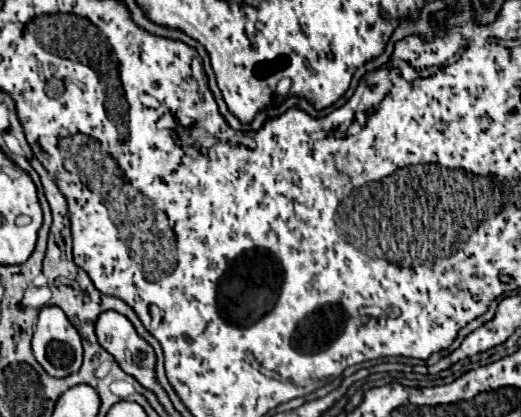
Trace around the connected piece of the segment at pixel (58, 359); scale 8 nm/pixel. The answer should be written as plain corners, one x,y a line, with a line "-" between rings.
44,306
40,308
38,324
32,336
32,352
36,360
42,364
42,368
54,376
54,378
64,378
80,370
82,364
82,340
78,330
72,326
72,322
66,318
62,308
58,306

